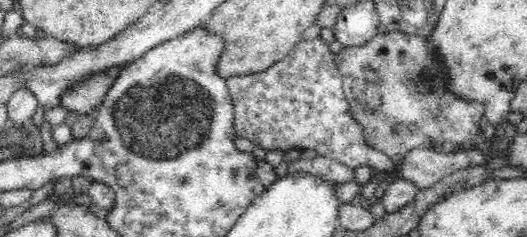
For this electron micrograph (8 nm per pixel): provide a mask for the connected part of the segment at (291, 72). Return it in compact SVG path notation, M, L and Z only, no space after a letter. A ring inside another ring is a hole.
M320 36L312 40L302 39L299 43L293 46L293 49L284 57L281 61L277 61L275 65L272 65L269 69L261 71L261 73L249 73L242 75L235 75L235 77L229 77L226 80L227 87L229 88L230 96L232 97L232 102L234 105L234 128L236 135L238 137L246 137L252 141L255 145L262 147L265 151L269 149L277 149L282 152L282 155L289 151L289 149L299 149L300 151L306 149L315 149L317 155L327 156L333 158L350 168L357 168L360 165L367 164L370 169L376 169L381 171L381 173L388 173L397 171L398 167L383 153L382 151L377 151L373 149L364 138L364 131L361 125L359 125L351 115L351 110L349 109L349 102L344 94L344 85L342 80L342 73L338 70L337 64L335 63L335 54L329 50L329 46L321 40Z

